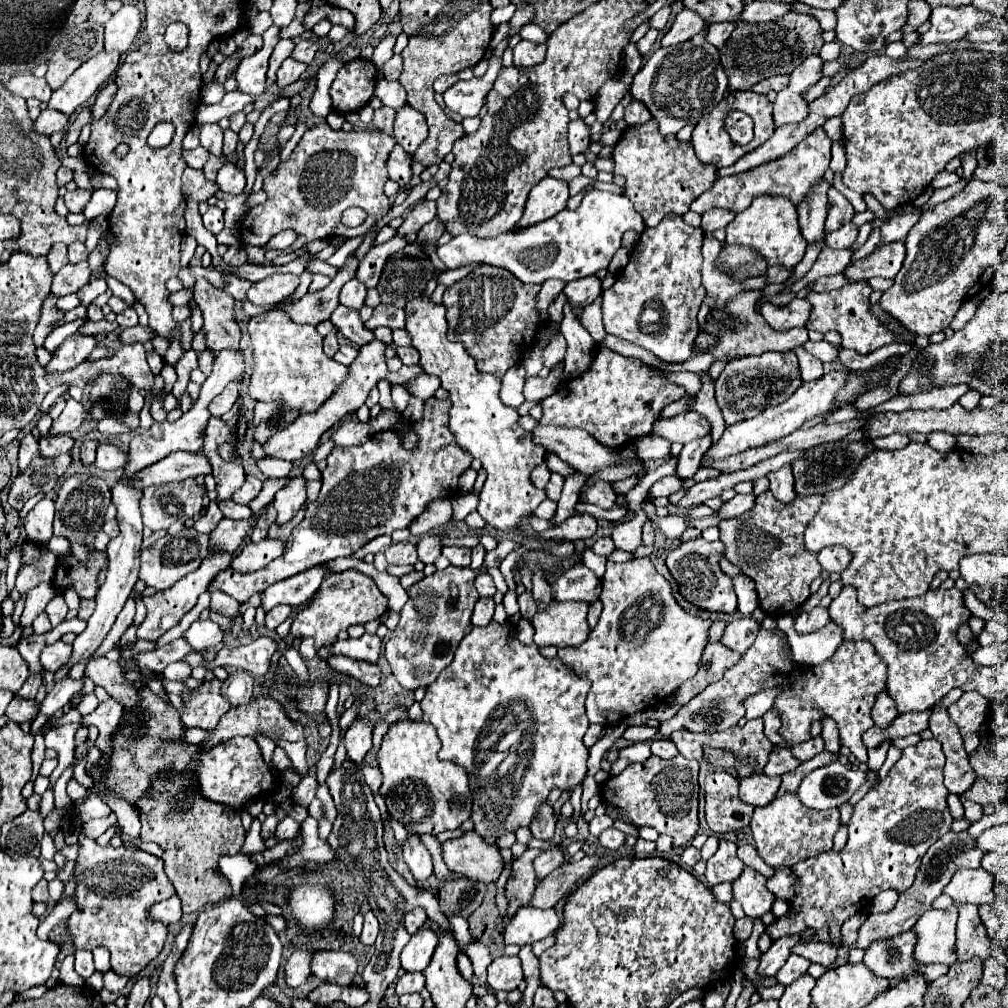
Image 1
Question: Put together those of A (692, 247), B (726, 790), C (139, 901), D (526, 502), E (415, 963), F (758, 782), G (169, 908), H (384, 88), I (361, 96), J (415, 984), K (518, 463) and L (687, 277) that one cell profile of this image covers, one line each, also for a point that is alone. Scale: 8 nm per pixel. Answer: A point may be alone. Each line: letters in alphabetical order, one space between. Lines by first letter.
A L
B
C
D K
E
F
G
H
I
J

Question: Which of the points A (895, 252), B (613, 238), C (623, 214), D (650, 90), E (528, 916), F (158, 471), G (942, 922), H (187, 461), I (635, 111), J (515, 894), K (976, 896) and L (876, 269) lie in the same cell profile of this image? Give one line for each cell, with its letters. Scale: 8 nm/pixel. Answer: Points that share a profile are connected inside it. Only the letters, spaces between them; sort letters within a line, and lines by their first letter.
A L
B C
D
E
F H
G
I
J
K

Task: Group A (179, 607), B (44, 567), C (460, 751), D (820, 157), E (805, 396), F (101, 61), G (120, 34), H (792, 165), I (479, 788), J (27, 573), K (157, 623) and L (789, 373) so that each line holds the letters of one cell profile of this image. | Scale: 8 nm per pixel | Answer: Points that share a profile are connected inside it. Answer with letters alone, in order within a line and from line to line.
A K
B J
C I
D H
E
F
G
L

